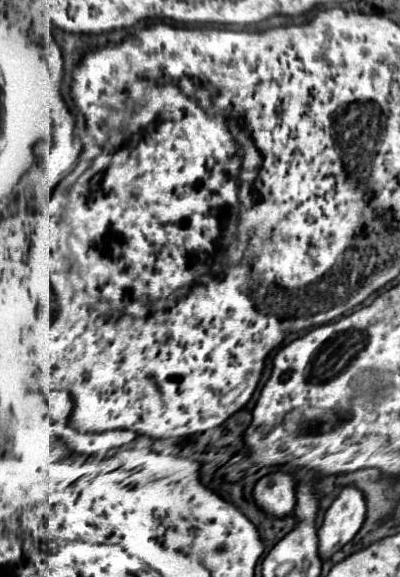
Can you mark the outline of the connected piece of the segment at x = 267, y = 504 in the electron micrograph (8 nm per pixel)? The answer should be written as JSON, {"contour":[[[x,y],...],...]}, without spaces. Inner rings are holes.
{"contour":[[[271,472],[263,476],[253,490],[257,504],[269,514],[283,518],[295,508],[295,482],[289,472]]]}

